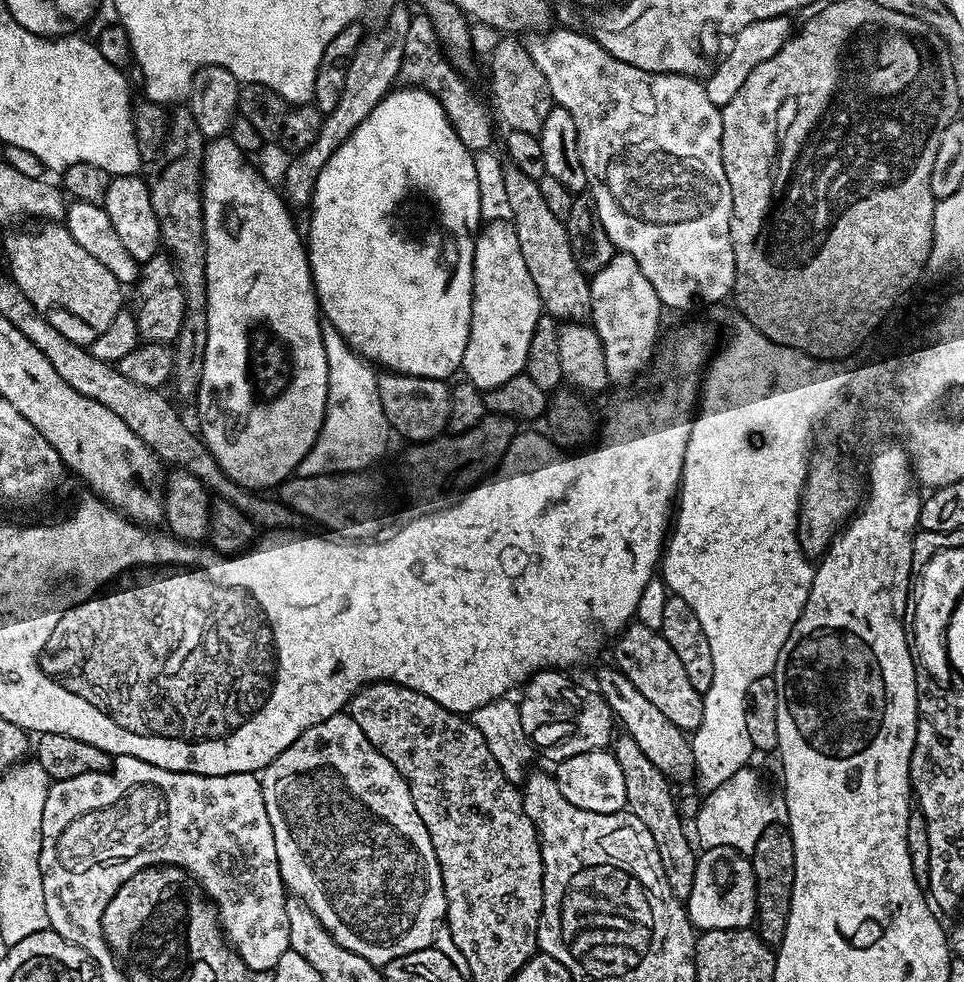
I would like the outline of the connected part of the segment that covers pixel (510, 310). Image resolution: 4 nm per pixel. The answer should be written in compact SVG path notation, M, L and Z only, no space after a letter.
M506 220L487 221L476 233L474 246L470 338L460 363L463 375L468 375L465 376L467 383L481 390L491 390L521 375L541 314L538 290L522 259L516 227Z

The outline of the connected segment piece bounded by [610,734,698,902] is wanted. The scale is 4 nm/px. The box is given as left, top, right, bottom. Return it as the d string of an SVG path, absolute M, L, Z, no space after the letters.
M626 734L615 737L610 751L615 756L618 766L622 766L622 778L626 778L627 811L642 821L642 826L650 830L654 838L654 846L658 846L658 858L662 858L662 870L666 874L666 882L670 882L670 890L682 902L690 898L690 886L694 886L694 870L698 866L698 852L692 849L688 836L684 833L685 821L677 808L677 797L672 797L670 781L667 776L642 754L638 742Z

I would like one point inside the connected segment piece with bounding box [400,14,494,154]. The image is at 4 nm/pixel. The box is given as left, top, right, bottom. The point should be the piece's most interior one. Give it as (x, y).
(424, 65)

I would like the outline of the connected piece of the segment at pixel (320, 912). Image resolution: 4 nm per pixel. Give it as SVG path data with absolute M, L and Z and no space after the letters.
M347 714L331 716L326 722L318 722L318 726L310 726L295 740L278 758L269 762L260 776L260 789L264 795L266 818L270 818L270 830L274 830L274 850L278 850L278 866L284 887L295 899L306 902L310 910L322 922L322 926L346 950L366 958L366 962L383 966L402 954L410 954L414 950L433 947L436 931L445 923L448 907L446 894L442 886L442 874L438 866L438 858L434 854L434 846L430 842L430 834L418 818L418 810L414 810L414 798L410 794L407 782L398 774L394 767L379 750L372 745L370 738L362 734L362 726L354 722Z

